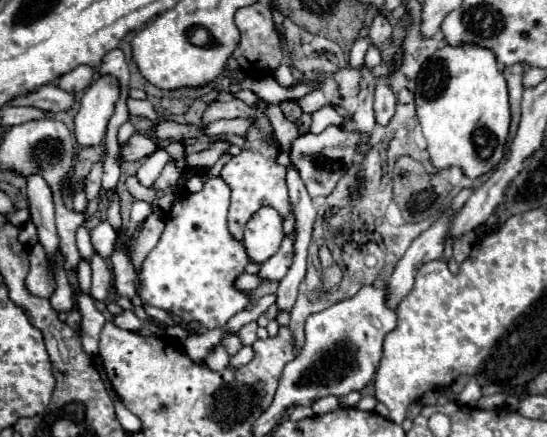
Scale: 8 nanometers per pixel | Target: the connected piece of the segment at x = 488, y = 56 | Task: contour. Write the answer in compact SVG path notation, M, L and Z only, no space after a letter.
M460 44L460 46L444 46L432 58L428 58L422 66L424 82L420 86L420 96L416 98L416 112L422 126L422 134L428 140L428 154L436 170L444 168L460 168L468 178L480 178L500 164L504 158L504 146L510 130L510 104L508 104L508 88L502 72L498 70L498 62L488 48Z

